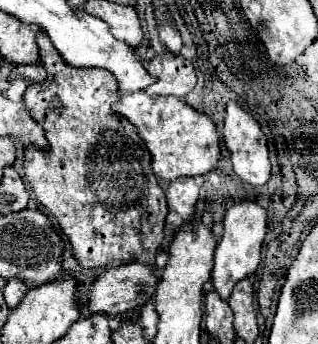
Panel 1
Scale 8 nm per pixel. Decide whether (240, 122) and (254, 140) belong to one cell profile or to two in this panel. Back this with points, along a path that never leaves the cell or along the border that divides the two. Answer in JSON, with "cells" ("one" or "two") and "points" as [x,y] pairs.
{"cells":"one","points":[[250,130]]}

